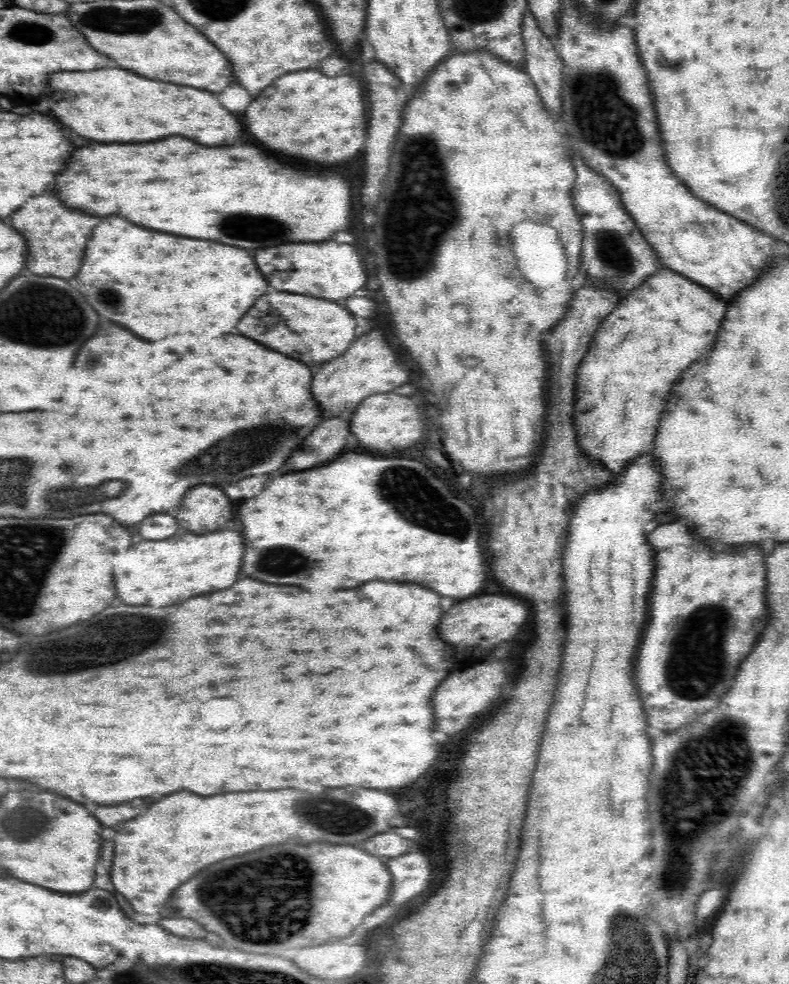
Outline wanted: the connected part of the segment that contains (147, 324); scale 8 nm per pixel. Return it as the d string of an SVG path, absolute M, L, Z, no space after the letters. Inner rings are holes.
M116 216L104 218L98 228L94 228L90 242L76 278L82 296L102 318L116 322L152 342L160 342L170 334L186 334L190 328L196 334L212 332L214 336L210 334L210 338L236 334L240 318L262 294L266 294L268 288L254 256L236 246L178 238L146 230L144 226L134 226L132 222ZM224 296L226 300L216 300ZM198 308L206 310L208 316L198 314L198 318L194 318Z

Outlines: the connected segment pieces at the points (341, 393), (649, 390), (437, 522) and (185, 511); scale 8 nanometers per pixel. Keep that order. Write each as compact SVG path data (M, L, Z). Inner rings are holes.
M372 330L358 336L350 343L350 348L338 358L324 362L312 370L312 392L316 403L322 409L322 419L342 417L350 419L362 400L370 395L389 393L390 390L410 382L410 370L402 364L396 350L384 338L382 330Z
M662 265L650 278L646 278L646 282L642 282L642 286L631 290L619 301L596 331L576 373L574 422L578 426L580 446L590 460L602 463L616 476L636 456L650 453L674 382L696 362L692 358L710 356L724 316L726 302L720 296Z
M348 452L342 458L330 462L328 466L322 468L312 468L312 470L302 470L302 472L294 472L294 474L286 474L280 478L274 478L268 482L268 486L252 500L248 500L246 504L240 506L240 520L244 526L244 538L248 538L246 542L246 554L244 554L244 566L240 572L240 578L250 576L262 582L270 582L270 584L294 584L294 586L302 586L306 590L324 590L324 588L354 588L360 586L368 580L378 580L378 582L404 582L404 580L412 580L412 582L420 582L426 584L428 588L440 592L442 596L452 596L452 598L466 598L476 594L482 586L484 580L488 576L488 564L486 564L486 556L480 551L482 544L482 524L478 518L478 512L470 506L470 502L458 498L448 484L438 478L426 464L422 464L420 460L410 460L410 458L390 458L390 456L370 456L370 454L354 454Z
M196 486L186 492L174 511L180 528L194 534L208 534L234 520L233 503L217 486Z

